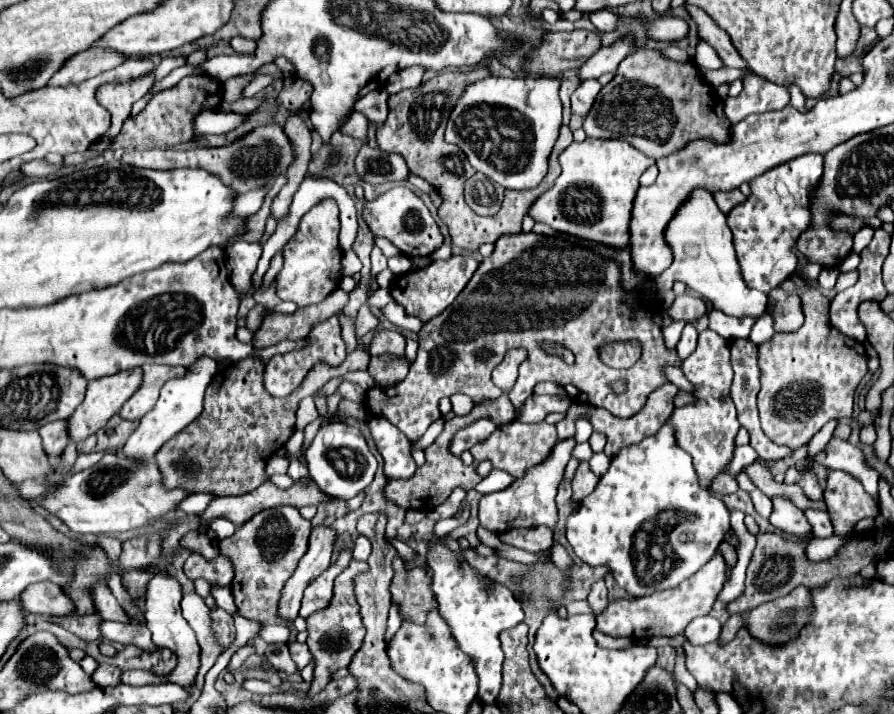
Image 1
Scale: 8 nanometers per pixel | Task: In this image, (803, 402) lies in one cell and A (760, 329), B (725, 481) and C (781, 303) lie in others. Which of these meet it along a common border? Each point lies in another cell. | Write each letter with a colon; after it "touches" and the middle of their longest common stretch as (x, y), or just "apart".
A: touches (767, 340)
B: apart
C: touches (803, 316)

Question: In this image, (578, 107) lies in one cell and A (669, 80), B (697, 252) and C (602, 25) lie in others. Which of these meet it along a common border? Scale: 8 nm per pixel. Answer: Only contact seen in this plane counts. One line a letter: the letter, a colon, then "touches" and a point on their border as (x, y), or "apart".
A: touches (594, 101)
B: apart
C: apart

